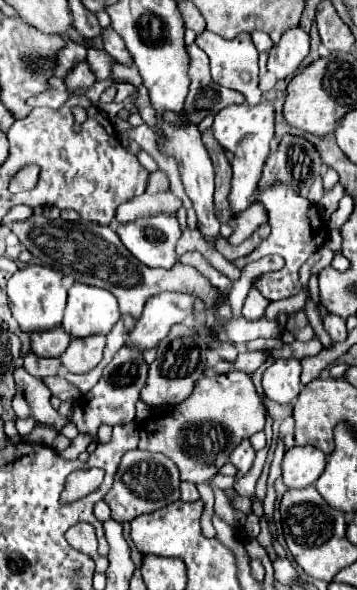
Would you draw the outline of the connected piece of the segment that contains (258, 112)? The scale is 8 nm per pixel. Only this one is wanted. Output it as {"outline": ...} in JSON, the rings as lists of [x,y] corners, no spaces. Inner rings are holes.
{"outline":[[[263,100],[257,106],[249,106],[249,104],[229,106],[215,116],[215,122],[211,126],[213,136],[227,154],[233,154],[233,160],[231,160],[233,178],[231,178],[231,192],[229,192],[229,208],[233,216],[241,214],[251,204],[251,196],[257,190],[257,182],[261,178],[261,170],[271,148],[273,124],[275,124],[273,104],[269,100]]]}

